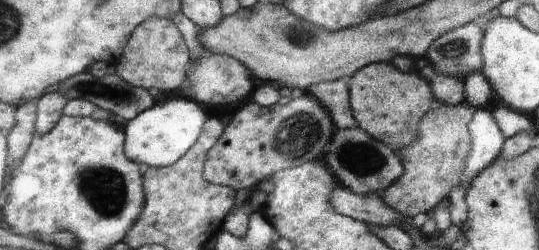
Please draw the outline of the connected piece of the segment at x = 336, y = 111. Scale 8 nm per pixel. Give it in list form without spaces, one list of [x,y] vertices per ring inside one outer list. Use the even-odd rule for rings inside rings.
[[[346,78],[319,82],[306,90],[327,108],[339,129],[346,130],[357,126],[349,103],[349,85]]]

